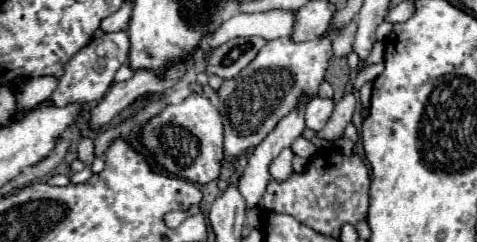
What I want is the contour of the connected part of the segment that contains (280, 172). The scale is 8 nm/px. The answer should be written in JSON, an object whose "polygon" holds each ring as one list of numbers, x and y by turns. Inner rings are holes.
{"polygon":[[284,148,284,150,270,162,268,170,270,170,272,180,284,182,284,180,288,180,288,178,294,174,294,170,292,170,292,156,294,156,292,150,290,150,290,148]]}

